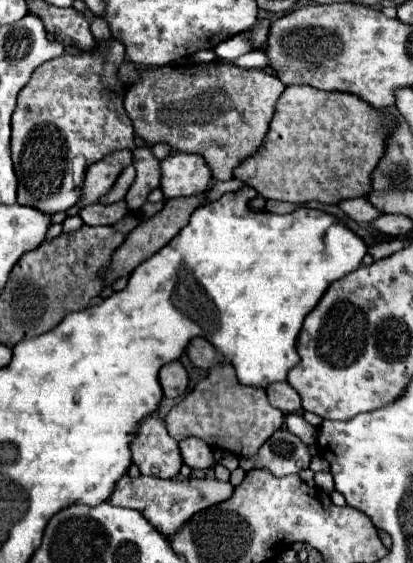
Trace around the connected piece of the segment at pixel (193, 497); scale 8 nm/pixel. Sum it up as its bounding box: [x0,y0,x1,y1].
[110,474,234,538]

